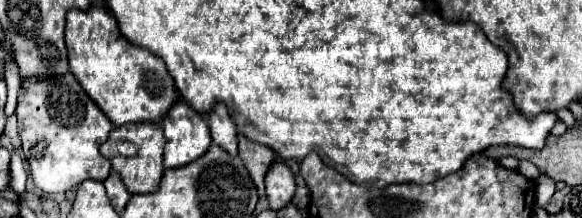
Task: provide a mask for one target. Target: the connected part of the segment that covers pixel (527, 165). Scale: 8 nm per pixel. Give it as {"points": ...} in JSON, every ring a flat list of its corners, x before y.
{"points":[[528,160,520,161,518,171,531,180,536,180,541,175,539,169]]}

